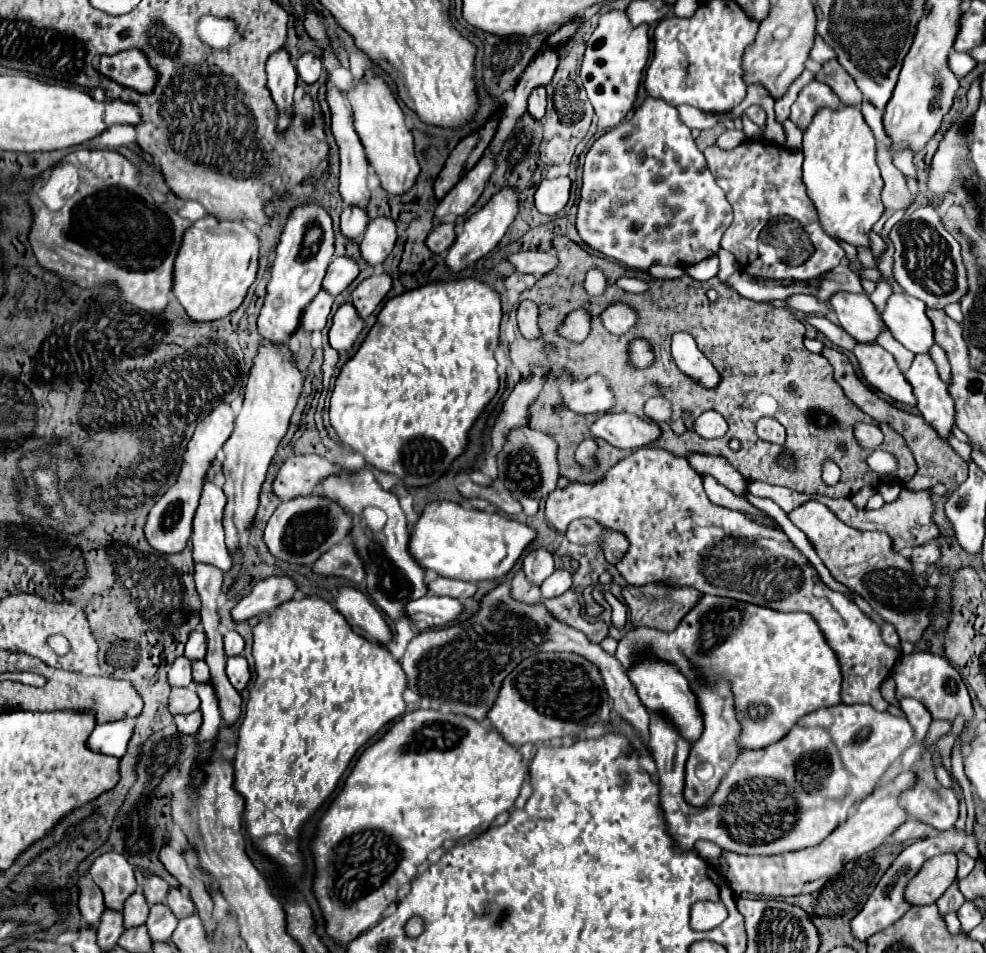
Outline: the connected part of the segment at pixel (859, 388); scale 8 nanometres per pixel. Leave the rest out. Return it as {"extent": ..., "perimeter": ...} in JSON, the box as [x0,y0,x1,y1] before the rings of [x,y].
{"extent":[824,348,968,490],"perimeter":[[[824,348],[824,356],[828,358],[828,362],[832,364],[834,368],[834,378],[836,382],[842,386],[844,394],[862,410],[866,412],[868,416],[872,416],[876,422],[884,422],[888,426],[892,426],[904,440],[906,440],[906,446],[912,450],[914,458],[916,458],[916,464],[918,464],[918,470],[914,474],[914,478],[910,482],[904,484],[904,488],[910,488],[910,490],[924,490],[924,488],[930,488],[934,484],[962,484],[966,478],[968,478],[968,464],[952,450],[952,446],[944,440],[940,440],[940,436],[932,430],[932,426],[928,426],[924,422],[922,416],[914,416],[914,414],[908,414],[908,412],[902,412],[894,406],[890,406],[888,402],[884,402],[880,396],[876,396],[870,388],[866,388],[856,372],[854,372],[854,366],[850,364],[848,356],[836,348]]]}

